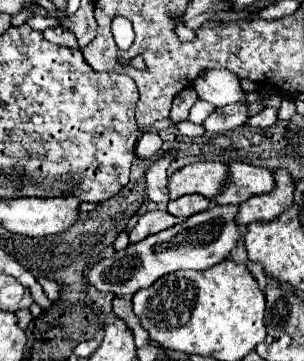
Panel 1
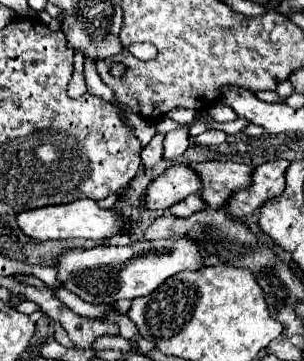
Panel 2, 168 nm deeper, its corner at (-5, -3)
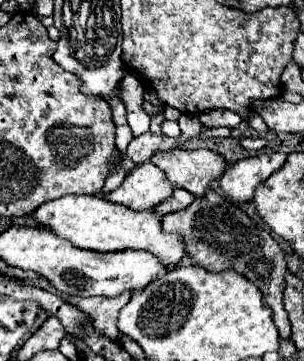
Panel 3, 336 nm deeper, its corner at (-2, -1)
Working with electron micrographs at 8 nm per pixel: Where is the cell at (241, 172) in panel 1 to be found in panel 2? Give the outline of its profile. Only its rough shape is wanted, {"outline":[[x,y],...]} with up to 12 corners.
{"outline":[[233,161],[191,163],[203,199],[223,209],[251,185],[251,167]]}

